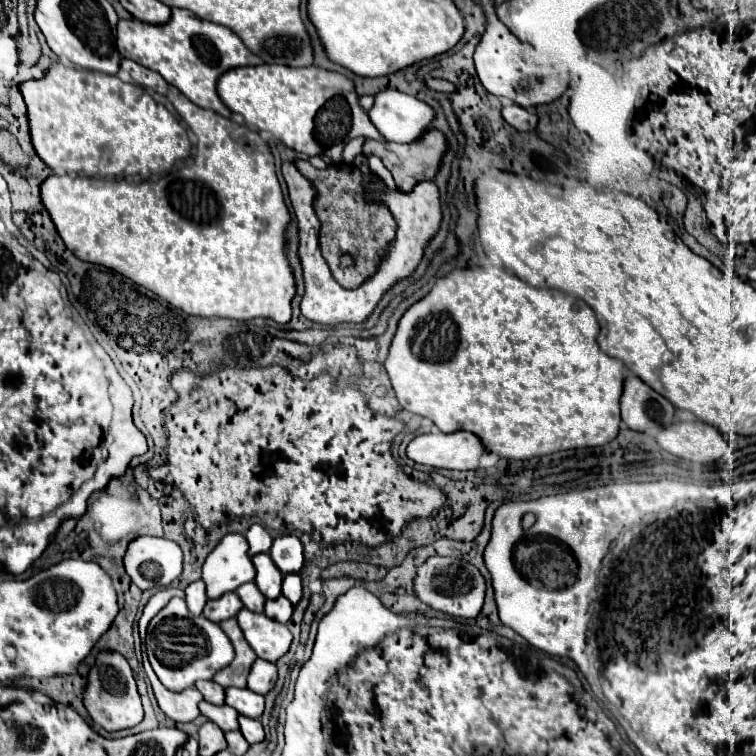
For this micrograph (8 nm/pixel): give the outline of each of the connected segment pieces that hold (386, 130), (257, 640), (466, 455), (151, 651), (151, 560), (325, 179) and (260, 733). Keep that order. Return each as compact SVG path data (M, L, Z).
M388 89L376 95L368 117L384 141L410 143L430 127L434 111L412 95Z
M240 609L236 619L246 641L260 659L276 663L282 655L288 653L292 633L286 625L272 621L262 613L252 613L248 609Z
M456 431L456 433L426 433L418 435L410 441L406 455L430 467L440 469L476 469L480 457L486 455L484 441L470 431Z
M178 597L170 599L168 607L164 607L164 611L160 611L160 615L156 615L148 625L146 653L154 673L170 691L184 691L194 687L198 679L212 679L234 659L234 647L220 625L204 619L202 615L190 615L184 599Z
M136 537L128 543L124 567L142 591L168 587L182 573L182 549L164 537Z
M296 159L294 165L316 189L314 211L320 219L320 247L332 271L332 277L344 289L354 289L362 285L376 271L376 265L384 255L388 241L394 239L396 221L386 211L386 207L364 201L364 175L358 171L356 165L340 163L330 165L324 171L314 169L310 161L302 159Z
M240 715L238 721L240 721L240 731L242 731L244 739L246 739L250 745L264 741L264 737L266 737L266 735L264 735L264 727L262 727L262 723L260 723L258 719L248 719L248 717Z

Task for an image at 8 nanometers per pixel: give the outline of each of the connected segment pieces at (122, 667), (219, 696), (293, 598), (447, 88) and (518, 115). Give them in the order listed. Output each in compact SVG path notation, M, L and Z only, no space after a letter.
M100 653L96 665L90 669L88 687L84 693L84 705L94 723L104 727L106 731L120 731L138 725L144 719L140 693L136 689L136 681L128 661L120 653Z
M198 681L196 689L202 691L202 695L204 695L204 699L208 703L214 703L214 705L222 705L224 703L224 687L220 687L214 681Z
M288 573L284 575L284 581L282 581L282 595L292 603L296 605L302 597L302 585L300 585L300 575L298 573Z
M428 77L426 85L430 89L434 89L434 91L442 91L442 93L452 93L454 91L454 85L450 81L444 81L444 79L432 79L432 77Z
M506 103L502 107L502 117L518 131L536 131L538 125L538 115L534 111L518 107L516 103Z

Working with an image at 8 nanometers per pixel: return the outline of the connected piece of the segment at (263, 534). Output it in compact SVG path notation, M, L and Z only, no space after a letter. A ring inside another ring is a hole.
M252 525L248 531L246 531L246 539L250 543L250 555L256 555L256 553L266 553L272 545L272 537L268 535L268 531L262 527L262 525Z

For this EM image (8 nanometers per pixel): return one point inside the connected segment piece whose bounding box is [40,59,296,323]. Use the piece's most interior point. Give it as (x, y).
(209, 238)

